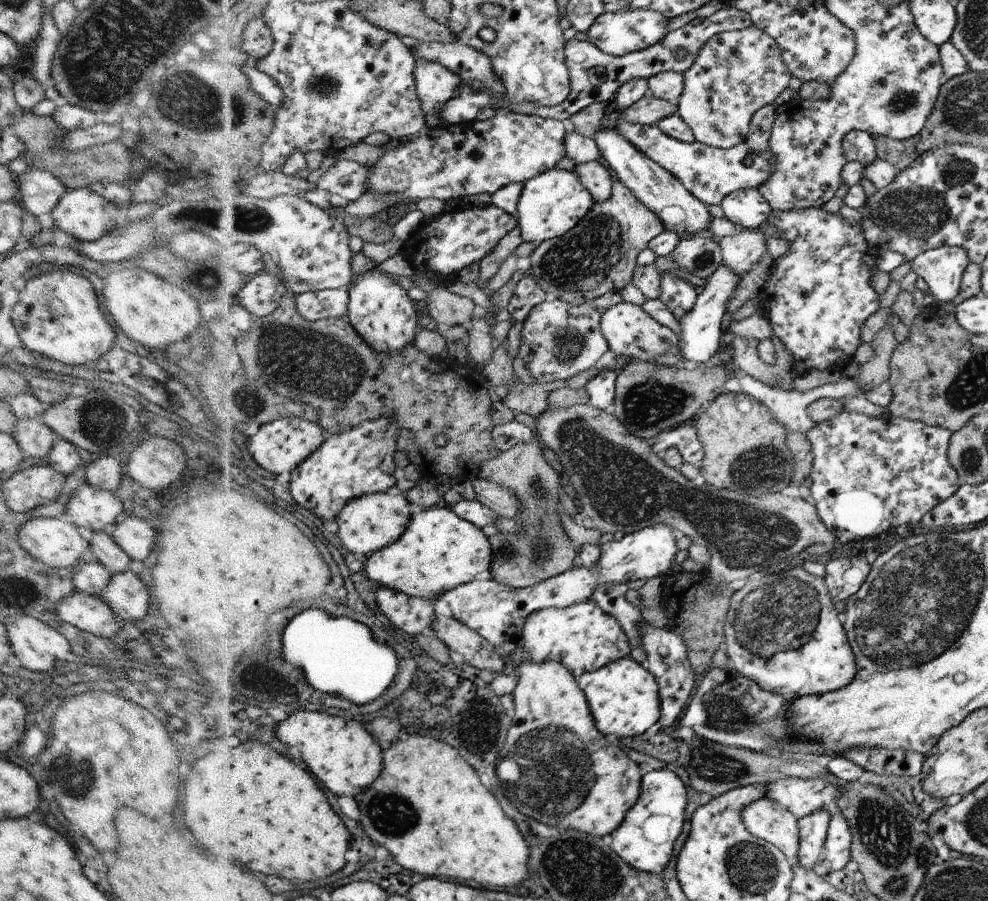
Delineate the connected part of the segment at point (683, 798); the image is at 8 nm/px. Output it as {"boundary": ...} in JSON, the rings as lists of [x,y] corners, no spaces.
{"boundary":[[[670,770],[644,773],[640,798],[625,816],[621,826],[611,834],[613,851],[635,869],[661,874],[672,858],[674,843],[682,832],[684,822],[688,822],[684,816],[687,804],[686,786],[678,774]]]}

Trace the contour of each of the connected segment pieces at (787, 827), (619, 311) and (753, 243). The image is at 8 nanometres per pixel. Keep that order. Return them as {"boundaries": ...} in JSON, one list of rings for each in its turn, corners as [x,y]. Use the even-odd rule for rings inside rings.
{"boundaries":[[[[758,798],[746,806],[743,819],[754,836],[775,844],[790,858],[799,855],[801,848],[798,818],[774,800]]],[[[622,301],[604,310],[601,319],[601,331],[609,343],[609,349],[616,356],[626,357],[631,361],[646,361],[654,363],[655,357],[674,351],[680,342],[678,336],[668,327],[658,324],[654,318],[632,303]]],[[[746,229],[732,237],[723,237],[719,244],[724,254],[724,263],[738,276],[744,276],[768,252],[768,238],[766,234],[754,229]]]]}

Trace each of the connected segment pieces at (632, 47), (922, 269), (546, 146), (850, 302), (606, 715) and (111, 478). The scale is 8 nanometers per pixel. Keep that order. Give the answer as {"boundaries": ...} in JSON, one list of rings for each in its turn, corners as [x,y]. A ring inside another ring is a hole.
{"boundaries":[[[[650,8],[630,9],[622,12],[605,11],[582,37],[602,52],[610,56],[621,57],[660,42],[668,34],[668,22],[668,18],[662,16],[661,12],[650,10]]],[[[940,247],[919,254],[911,262],[911,270],[926,281],[930,293],[936,301],[942,302],[942,304],[946,304],[946,302],[956,303],[954,298],[961,292],[961,280],[971,262],[966,248]]],[[[512,111],[498,112],[492,118],[483,121],[475,120],[466,124],[429,128],[416,138],[412,138],[407,146],[396,148],[396,143],[390,145],[393,149],[390,147],[381,160],[371,168],[369,191],[380,196],[396,192],[400,194],[403,202],[432,197],[447,202],[450,198],[461,199],[481,192],[494,194],[507,184],[526,183],[535,176],[554,169],[566,156],[564,138],[567,131],[568,127],[563,121]]],[[[824,208],[790,212],[772,210],[769,223],[778,228],[781,238],[788,240],[791,248],[782,258],[774,260],[772,274],[764,291],[773,336],[786,346],[788,352],[792,352],[793,363],[800,374],[830,370],[838,362],[848,362],[858,348],[862,324],[880,308],[880,298],[872,288],[870,278],[879,271],[876,260],[881,252],[868,244],[861,226],[850,224],[840,213],[830,214]]],[[[631,656],[605,665],[606,668],[585,672],[577,679],[585,691],[585,700],[589,702],[597,728],[602,734],[614,734],[621,743],[644,735],[656,720],[661,719],[661,694],[656,677],[645,664],[640,664]]],[[[112,455],[98,458],[86,469],[86,478],[89,484],[113,493],[118,490],[122,475],[119,458],[114,458]]]]}

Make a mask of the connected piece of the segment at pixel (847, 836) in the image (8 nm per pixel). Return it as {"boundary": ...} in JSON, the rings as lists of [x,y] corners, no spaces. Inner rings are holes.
{"boundary":[[[837,809],[831,813],[827,828],[827,837],[823,846],[823,858],[832,870],[842,870],[851,859],[852,834],[844,815]]]}

